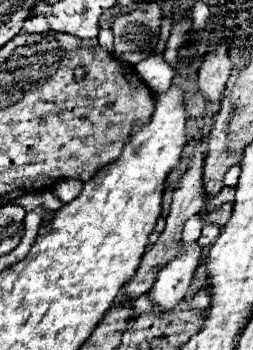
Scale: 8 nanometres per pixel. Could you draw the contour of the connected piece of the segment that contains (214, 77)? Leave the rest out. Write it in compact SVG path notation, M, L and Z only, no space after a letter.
M222 40L222 44L216 50L206 54L206 60L198 70L198 88L202 96L212 104L220 104L226 80L232 70L232 62L228 60L226 52L228 52L228 44L226 40Z

